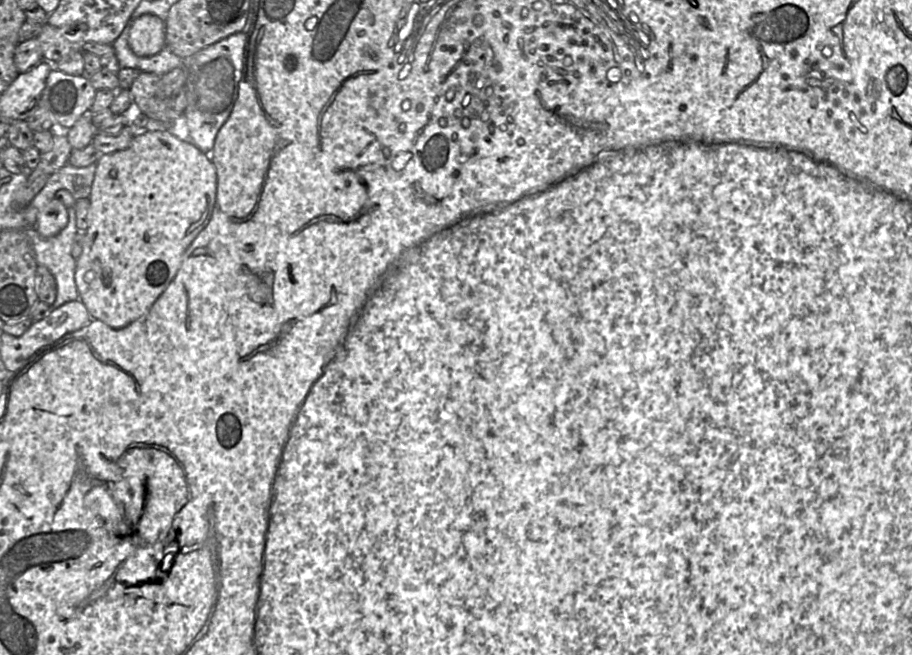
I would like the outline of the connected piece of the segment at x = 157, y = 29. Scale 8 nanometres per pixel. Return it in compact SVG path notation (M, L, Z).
M143 14L132 23L128 44L136 56L150 57L166 46L165 22L153 14Z

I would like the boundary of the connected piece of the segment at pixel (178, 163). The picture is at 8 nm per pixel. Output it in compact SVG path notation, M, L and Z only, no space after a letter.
M169 130L137 134L126 149L102 155L96 164L97 168L89 196L88 228L85 232L82 254L76 260L75 281L79 292L79 300L87 307L93 320L100 321L111 328L124 328L142 320L151 311L177 275L188 248L209 223L217 194L216 167L210 154L203 153L190 141L184 141L176 137Z

